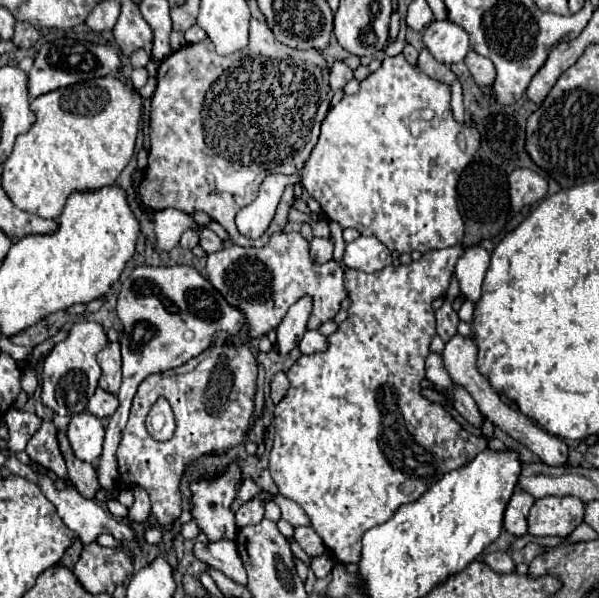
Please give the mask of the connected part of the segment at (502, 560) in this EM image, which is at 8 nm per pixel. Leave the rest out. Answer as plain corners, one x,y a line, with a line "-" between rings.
507,551
489,553
489,555
485,557
485,563
487,563
493,571
497,571
497,573
511,573
511,571
515,571
515,563
513,563
513,559
511,559
511,553
507,553

